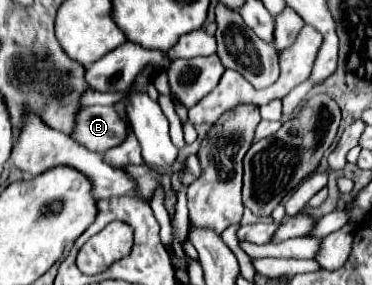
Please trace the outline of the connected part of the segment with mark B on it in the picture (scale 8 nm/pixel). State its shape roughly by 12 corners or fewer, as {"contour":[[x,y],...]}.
{"contour":[[114,107],[78,111],[70,137],[90,151],[116,147],[126,123]]}

